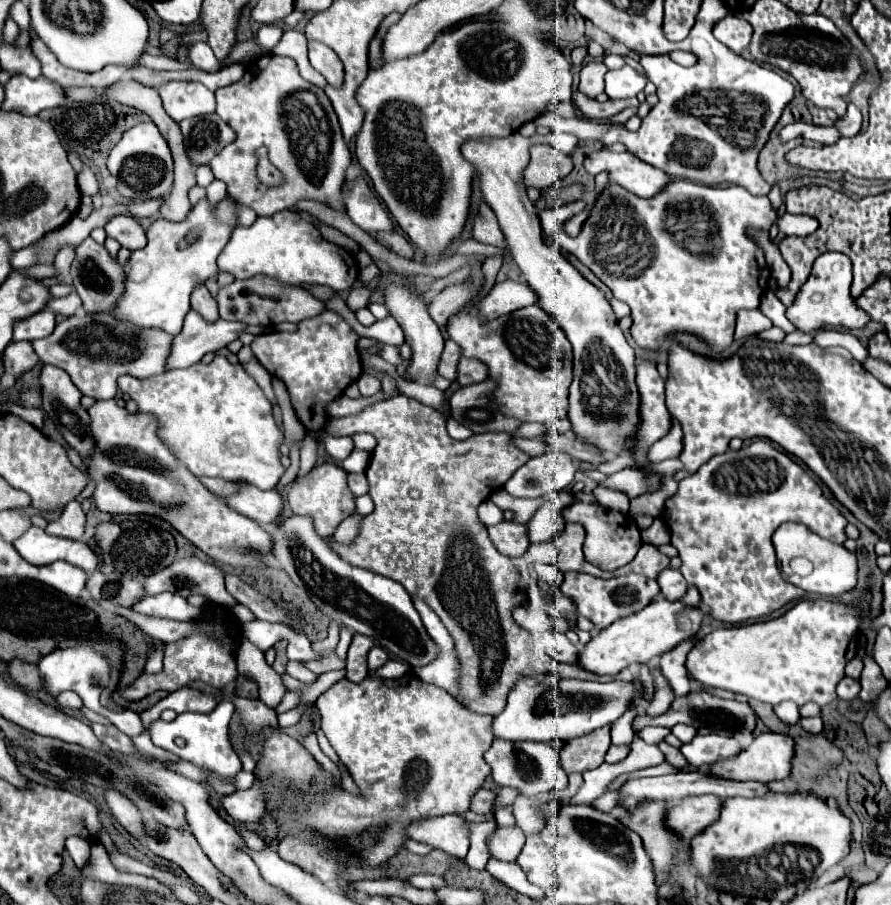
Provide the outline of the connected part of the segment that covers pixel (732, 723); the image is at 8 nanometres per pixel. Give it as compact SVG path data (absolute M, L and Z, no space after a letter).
M690 691L688 695L680 695L680 697L676 697L674 699L674 703L672 703L672 707L664 713L664 715L660 715L660 717L648 717L648 715L644 715L644 717L636 717L634 719L634 723L632 723L632 727L636 729L636 731L640 731L642 727L646 727L646 725L662 725L662 727L674 727L674 725L678 725L678 723L686 723L686 725L694 725L696 729L702 729L702 727L708 727L708 729L714 729L714 731L730 731L730 729L734 729L736 727L736 731L752 731L754 729L754 713L752 713L752 709L750 709L750 705L748 703L740 703L740 701L736 701L736 699L722 699L722 697L716 697L716 695L712 695L712 693L708 693L708 691Z

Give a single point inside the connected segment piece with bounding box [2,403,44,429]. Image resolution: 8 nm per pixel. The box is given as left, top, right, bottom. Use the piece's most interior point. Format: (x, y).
(35, 417)

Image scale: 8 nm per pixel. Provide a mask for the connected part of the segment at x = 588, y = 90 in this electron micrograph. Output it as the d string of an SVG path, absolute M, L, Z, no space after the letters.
M590 61L580 71L578 91L582 91L586 97L592 97L592 99L598 93L604 93L604 75L606 75L606 69L602 61Z

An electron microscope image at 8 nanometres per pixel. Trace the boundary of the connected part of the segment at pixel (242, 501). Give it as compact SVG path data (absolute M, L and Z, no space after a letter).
M246 483L234 497L226 497L226 503L266 527L274 525L284 509L284 499L278 491L262 491L250 483Z

